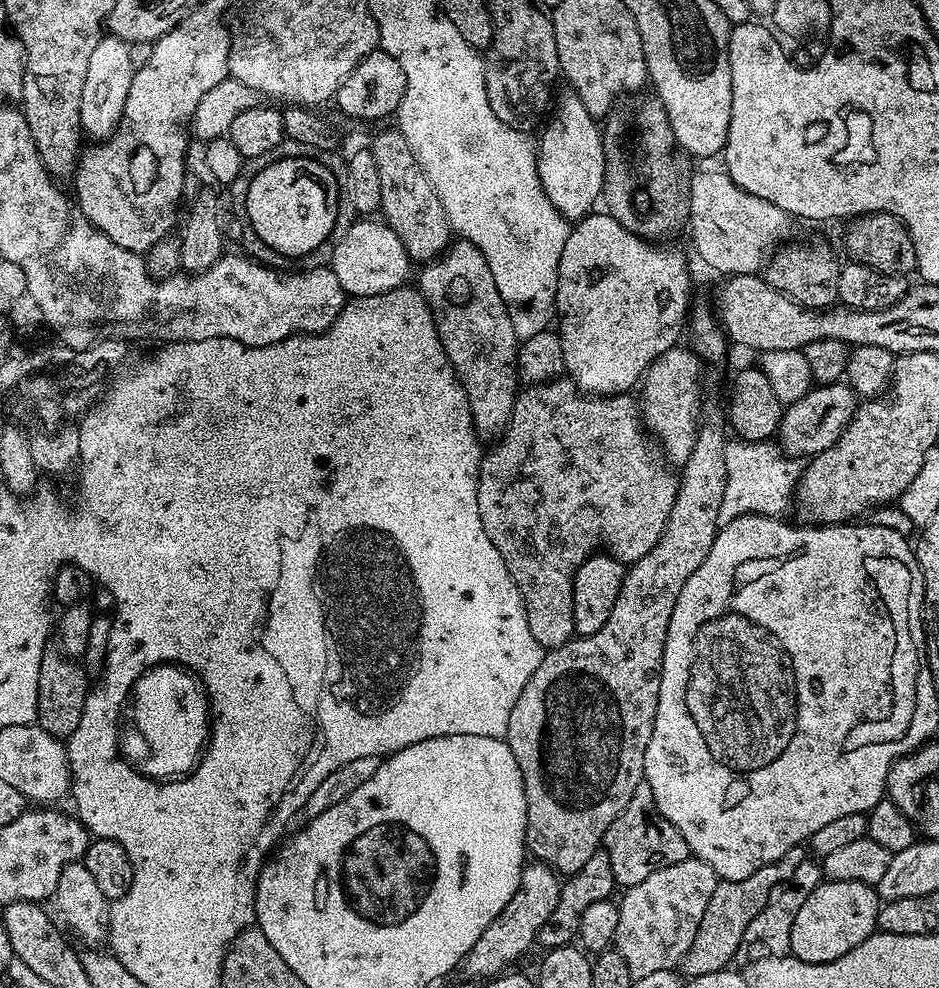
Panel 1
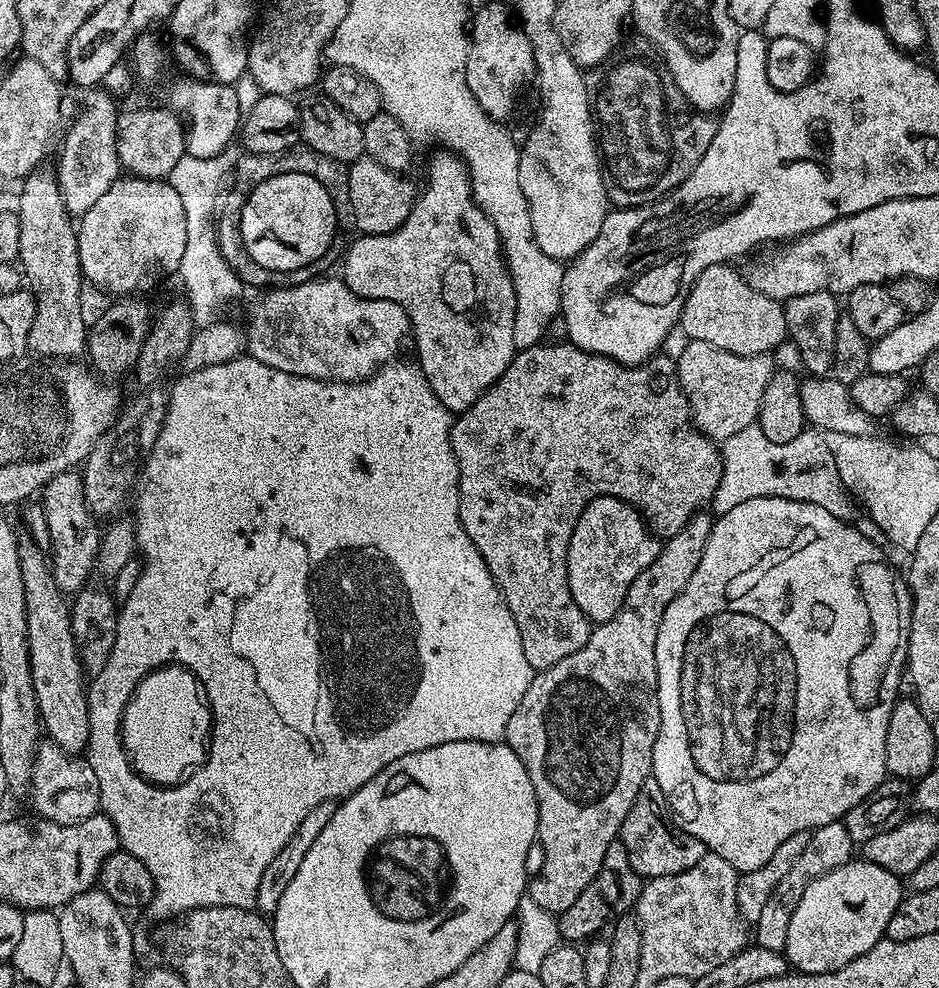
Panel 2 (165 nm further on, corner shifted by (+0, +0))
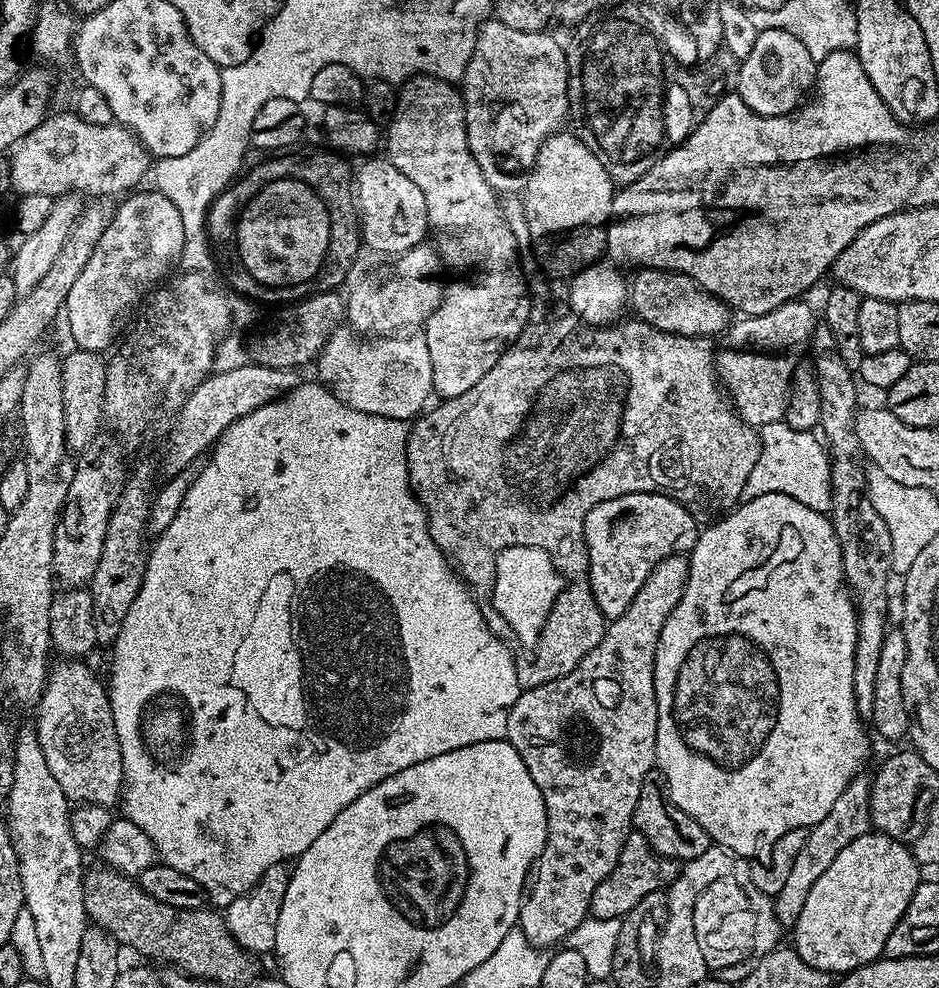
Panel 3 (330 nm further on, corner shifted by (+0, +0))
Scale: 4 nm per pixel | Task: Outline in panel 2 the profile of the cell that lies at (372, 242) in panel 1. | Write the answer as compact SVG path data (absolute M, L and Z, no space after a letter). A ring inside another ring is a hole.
M447 150L433 152L436 153L433 154L432 161L428 164L428 181L424 184L424 192L422 188L422 191L416 197L416 201L412 204L412 209L404 225L390 234L357 235L355 237L357 240L343 253L342 269L344 268L344 273L342 273L342 279L350 290L354 290L354 294L372 296L375 300L398 302L398 306L402 306L402 310L406 310L408 323L414 333L414 340L416 336L417 358L415 357L415 359L418 361L420 371L424 373L424 380L430 386L430 390L434 390L436 397L447 406L449 412L459 414L465 412L490 385L498 382L498 378L502 378L502 374L510 366L513 356L518 351L514 344L516 291L514 290L512 275L508 273L508 261L504 259L504 250L500 243L498 230L494 226L494 222L490 222L488 215L476 205L476 199L472 197L472 178L468 174L467 164L454 152Z

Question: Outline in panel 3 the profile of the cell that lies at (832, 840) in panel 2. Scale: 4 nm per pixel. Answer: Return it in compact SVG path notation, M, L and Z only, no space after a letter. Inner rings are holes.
M867 775L855 776L846 786L846 790L842 790L842 794L838 794L834 806L830 806L830 814L826 814L826 818L822 818L822 822L818 822L813 828L808 829L806 846L802 846L802 850L798 850L798 858L794 858L794 866L790 866L790 874L786 878L782 890L778 890L778 894L772 902L776 920L780 923L781 929L795 929L798 914L802 914L802 906L810 894L810 886L814 886L814 882L818 882L818 878L822 878L822 873L834 863L834 858L838 858L838 854L842 854L842 850L846 850L846 846L850 846L850 842L854 842L854 838L866 834L872 828L871 789L872 781Z

